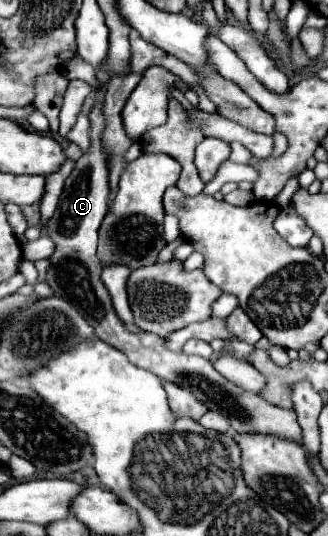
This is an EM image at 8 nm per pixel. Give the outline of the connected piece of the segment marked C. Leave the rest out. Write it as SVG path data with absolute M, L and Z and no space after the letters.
M104 89L96 91L96 107L90 113L92 121L92 147L86 155L82 155L76 161L74 171L66 179L64 193L60 195L58 209L54 217L48 223L48 237L56 243L56 251L50 257L50 269L46 275L46 283L52 287L54 295L68 299L72 305L76 305L78 313L86 319L92 321L90 325L94 327L94 333L98 339L110 343L118 351L126 353L130 363L134 363L140 369L146 369L160 379L172 381L182 389L192 391L208 409L218 411L226 415L228 419L234 417L234 431L236 433L270 433L278 437L288 437L292 441L302 439L302 429L296 421L296 413L290 409L276 407L272 403L266 403L256 393L244 391L236 387L234 383L226 381L218 371L214 371L212 361L202 359L198 355L186 355L186 353L176 353L176 351L166 351L164 339L154 335L154 333L144 333L136 329L134 323L122 323L118 315L114 315L114 307L110 303L110 293L106 291L104 283L100 281L100 271L102 265L98 263L96 257L96 247L98 247L98 229L100 223L106 215L108 207L108 167L106 167L106 155L100 147L100 131L102 131L102 97Z

